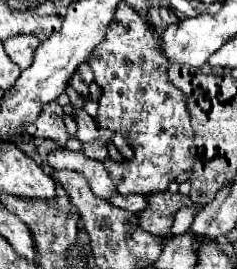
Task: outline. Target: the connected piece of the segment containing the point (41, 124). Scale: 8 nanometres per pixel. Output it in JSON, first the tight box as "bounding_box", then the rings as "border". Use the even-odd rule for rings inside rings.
{"bounding_box":[29,102,69,148],"border":[[[59,102],[45,104],[45,108],[41,108],[41,116],[37,118],[37,124],[33,124],[33,128],[29,128],[29,136],[49,138],[63,148],[69,140],[63,118],[65,118],[65,114],[63,114],[63,106]]]}

